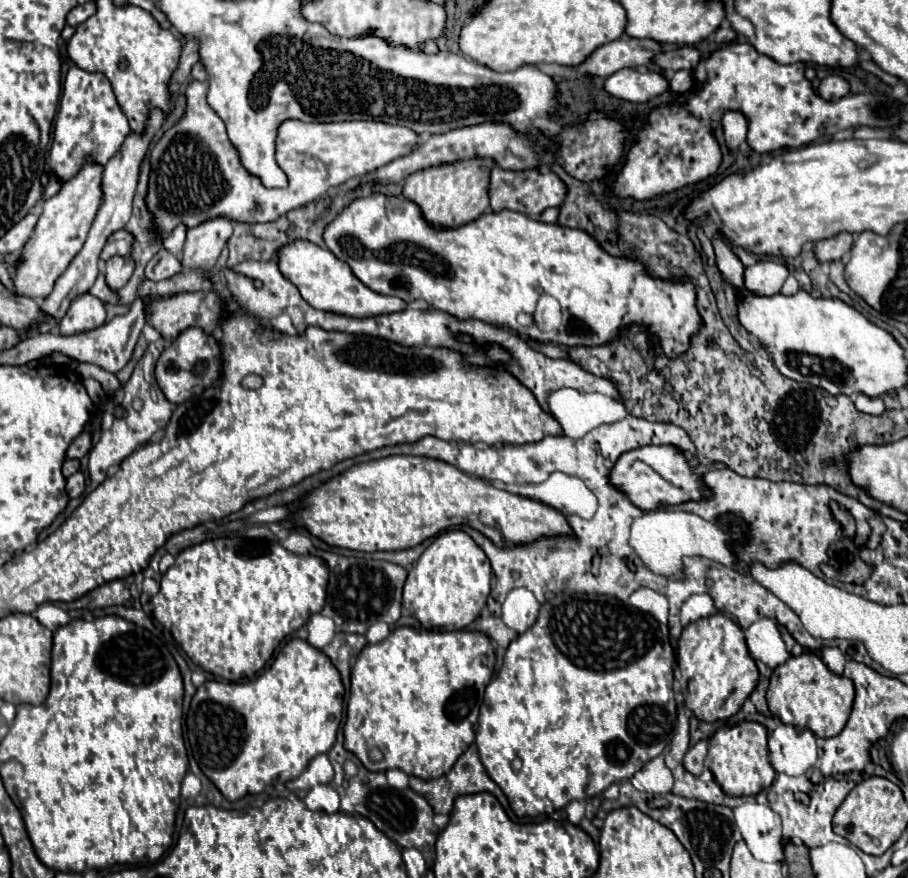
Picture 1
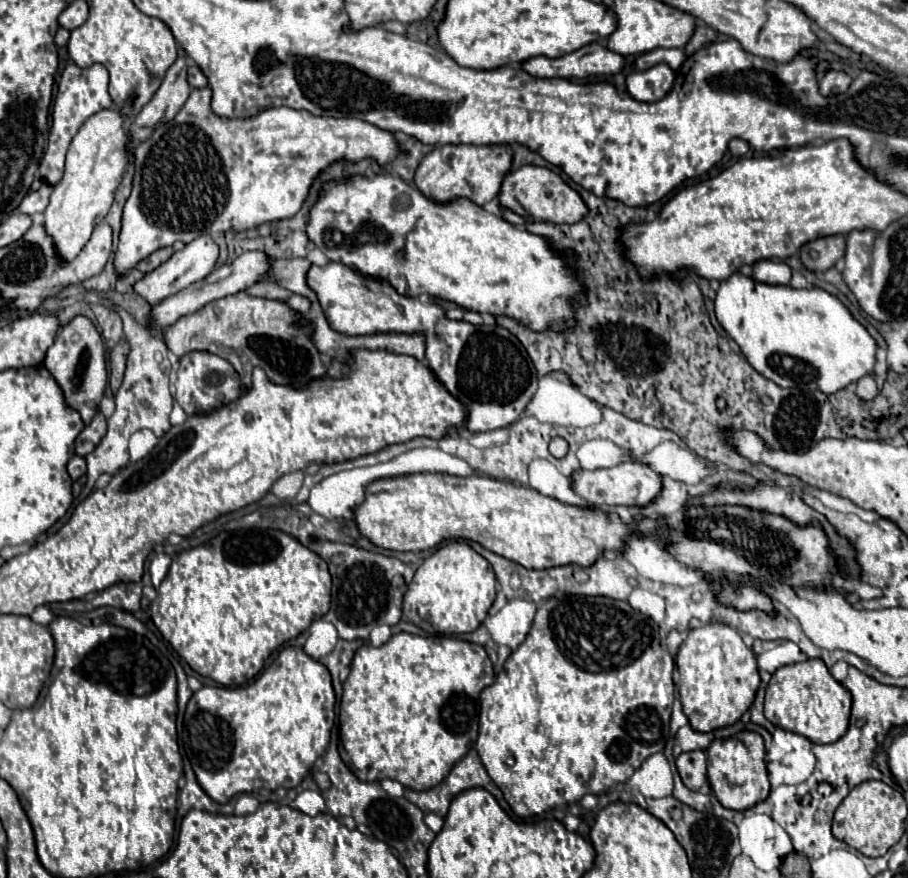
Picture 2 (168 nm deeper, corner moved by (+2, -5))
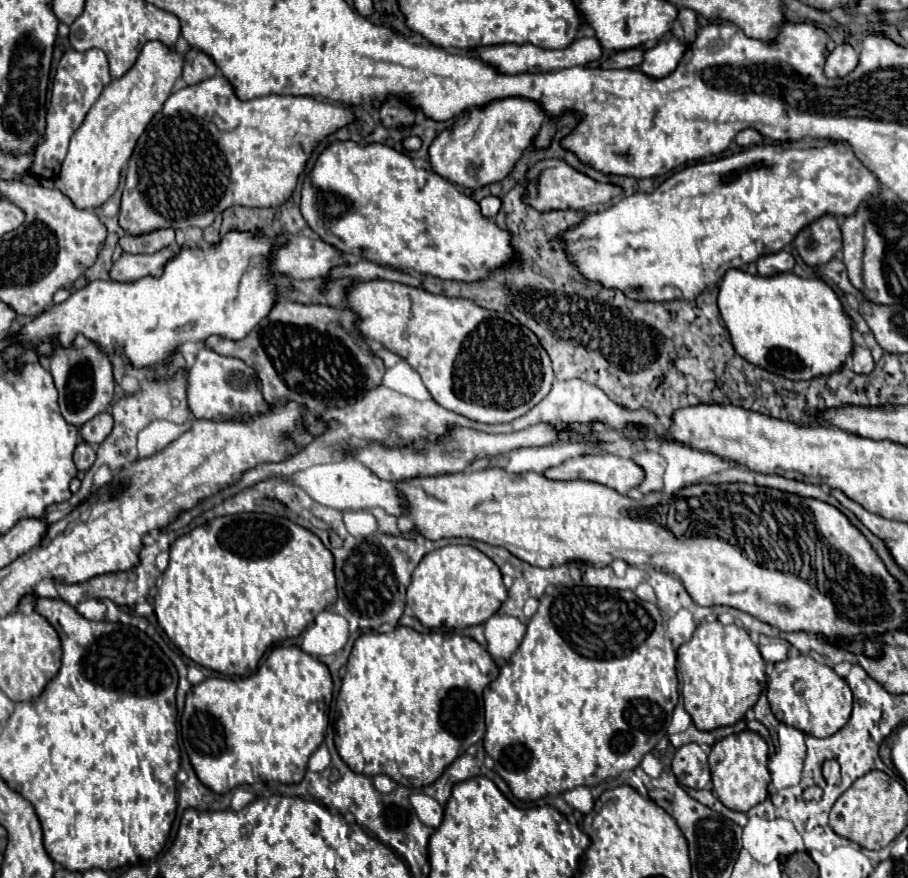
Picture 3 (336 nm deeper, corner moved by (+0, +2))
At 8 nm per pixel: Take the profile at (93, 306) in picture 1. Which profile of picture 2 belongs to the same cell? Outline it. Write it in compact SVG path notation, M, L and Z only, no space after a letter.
M78 315L74 321L70 321L62 331L56 335L54 345L48 349L44 359L46 369L52 373L52 377L58 381L64 401L70 409L78 411L84 425L92 421L92 417L98 411L98 403L104 397L108 371L106 371L106 357L104 357L104 343L98 335L96 327L88 317Z

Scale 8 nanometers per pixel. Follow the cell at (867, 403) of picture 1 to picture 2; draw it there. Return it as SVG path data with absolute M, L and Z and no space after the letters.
M870 375L862 377L862 381L856 383L856 395L860 399L874 399L878 395L878 387Z

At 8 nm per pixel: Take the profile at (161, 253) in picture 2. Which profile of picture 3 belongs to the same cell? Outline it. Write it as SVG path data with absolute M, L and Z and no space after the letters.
M156 230L140 238L132 236L120 238L120 246L126 254L154 254L170 244L174 244L174 230Z

